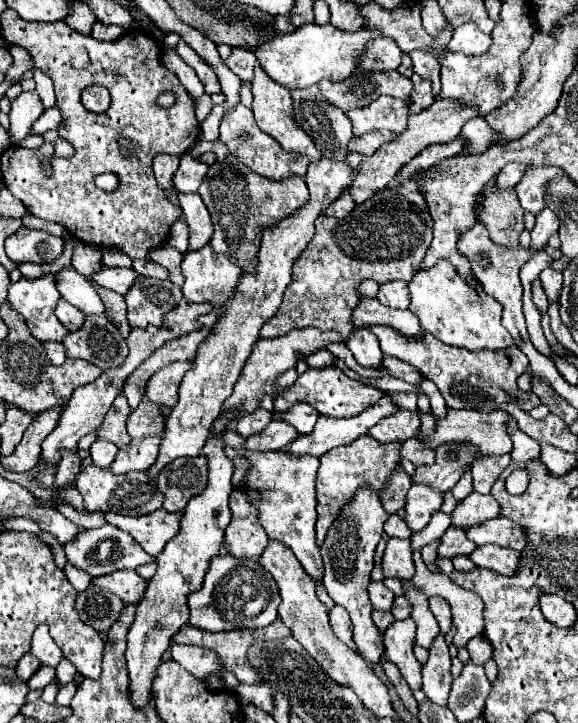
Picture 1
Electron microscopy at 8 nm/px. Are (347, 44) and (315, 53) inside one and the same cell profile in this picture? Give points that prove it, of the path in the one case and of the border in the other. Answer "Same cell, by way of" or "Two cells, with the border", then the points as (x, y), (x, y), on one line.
Same cell, by way of (332, 53)

